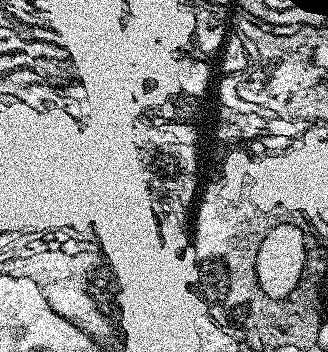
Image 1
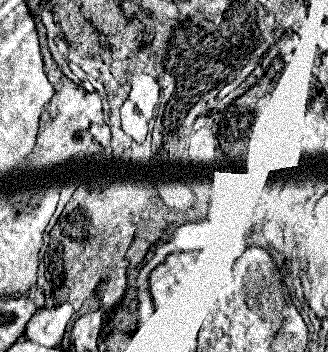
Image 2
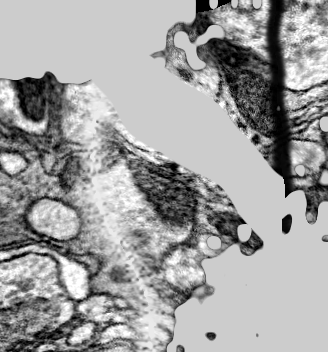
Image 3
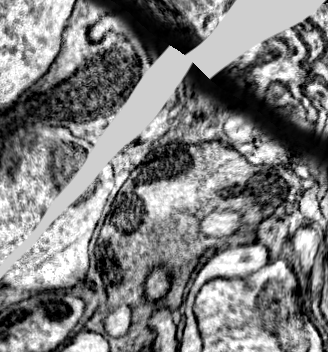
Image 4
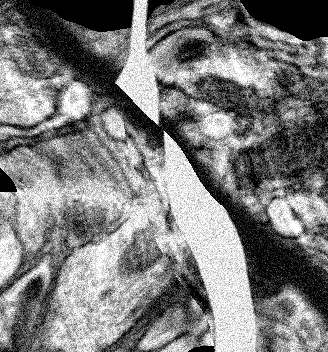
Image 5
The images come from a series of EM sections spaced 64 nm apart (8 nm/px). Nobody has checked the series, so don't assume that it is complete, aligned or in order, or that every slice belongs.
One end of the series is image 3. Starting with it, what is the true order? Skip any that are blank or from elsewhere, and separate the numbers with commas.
3, 1, 4, 5, 2

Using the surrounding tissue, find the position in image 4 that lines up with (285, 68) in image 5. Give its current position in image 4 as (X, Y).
(299, 111)

